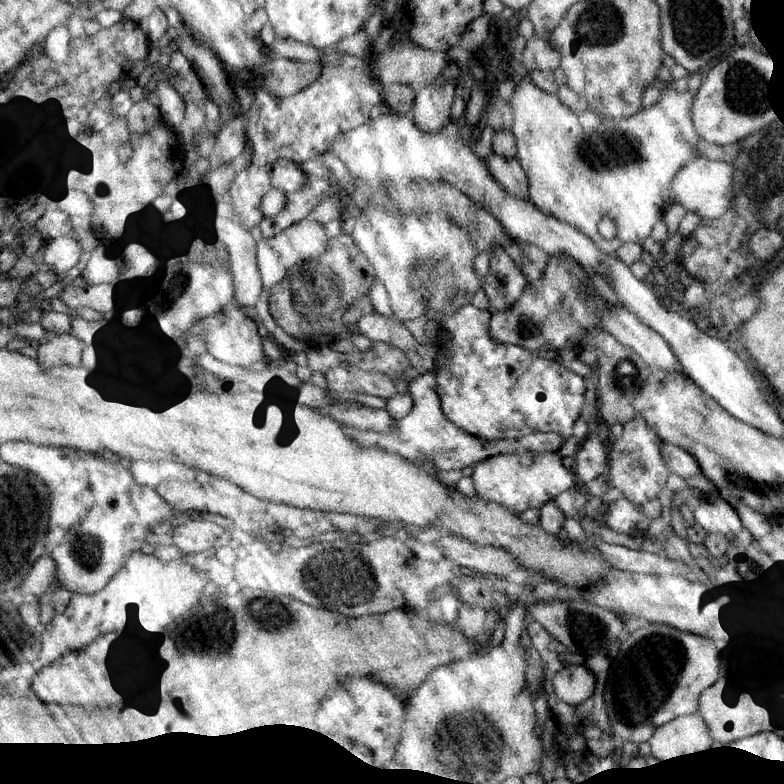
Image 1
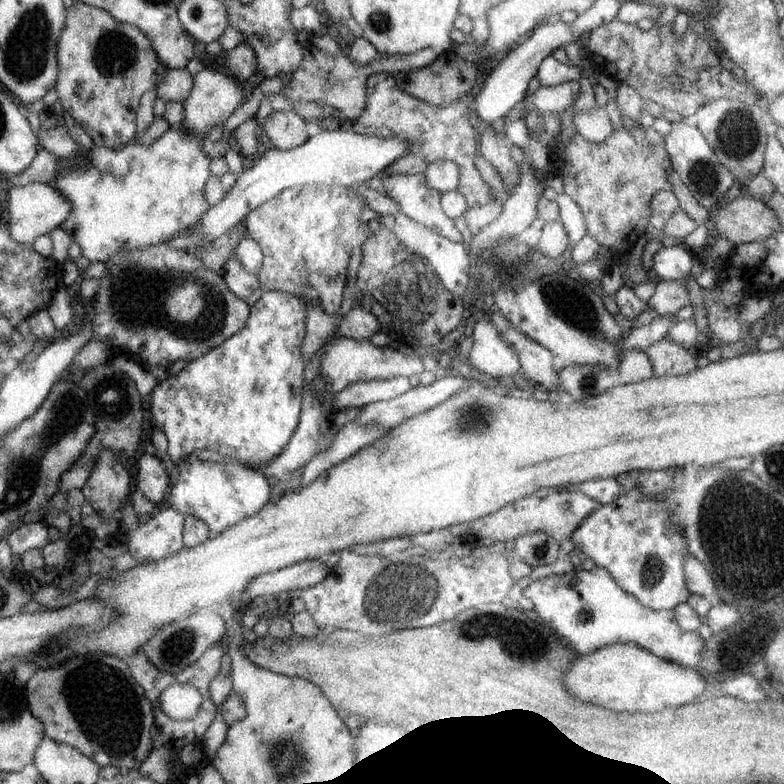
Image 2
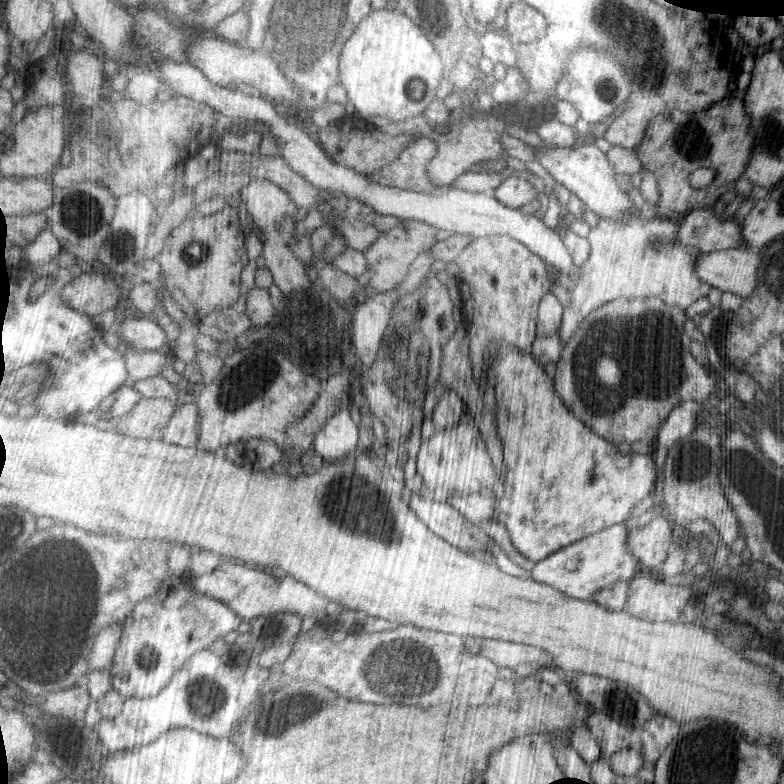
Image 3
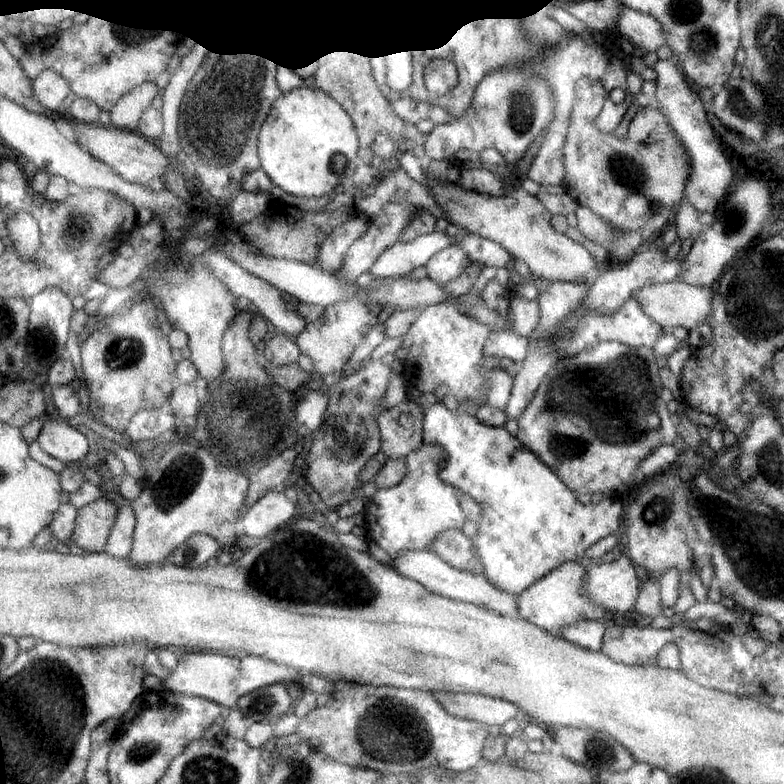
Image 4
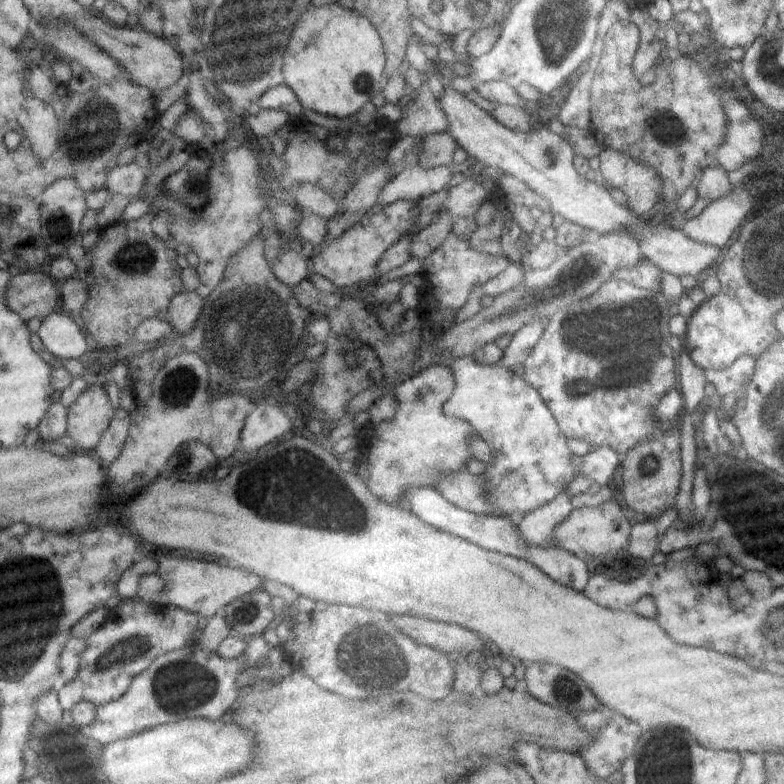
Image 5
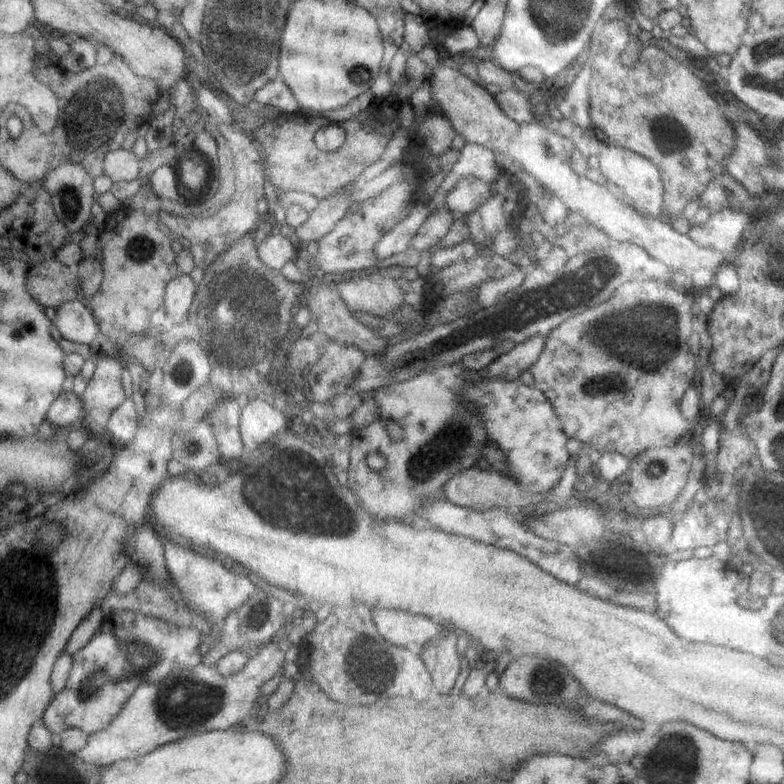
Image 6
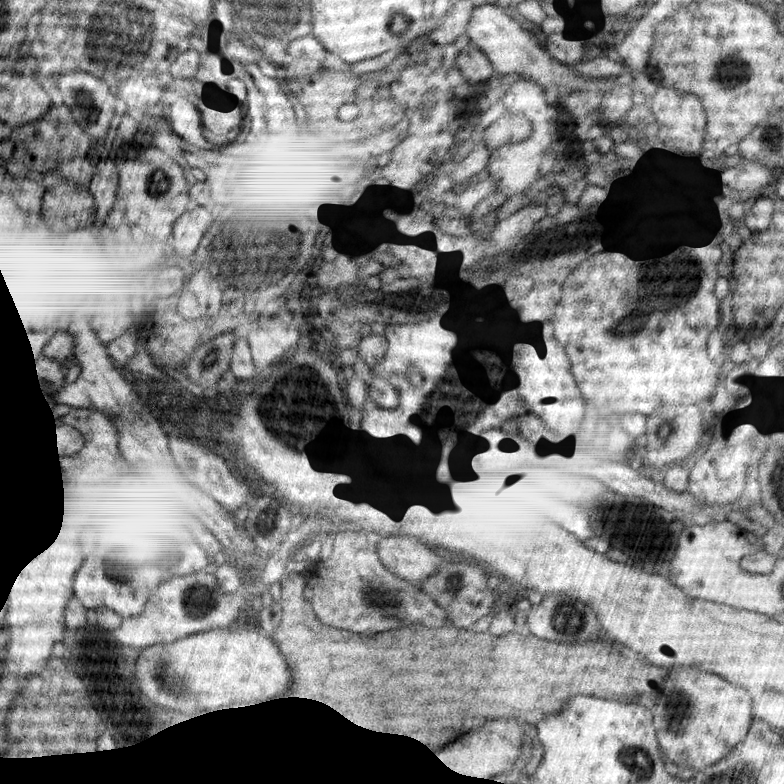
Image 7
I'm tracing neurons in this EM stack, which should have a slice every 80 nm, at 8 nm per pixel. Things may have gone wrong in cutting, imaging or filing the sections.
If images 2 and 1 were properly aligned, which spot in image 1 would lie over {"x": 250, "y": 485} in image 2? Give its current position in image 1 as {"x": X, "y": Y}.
{"x": 494, "y": 466}

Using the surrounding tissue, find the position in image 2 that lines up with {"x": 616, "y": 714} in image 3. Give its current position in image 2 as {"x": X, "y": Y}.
{"x": 189, "y": 652}

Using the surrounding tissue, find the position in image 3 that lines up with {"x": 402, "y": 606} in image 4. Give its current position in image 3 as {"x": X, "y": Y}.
{"x": 436, "y": 560}

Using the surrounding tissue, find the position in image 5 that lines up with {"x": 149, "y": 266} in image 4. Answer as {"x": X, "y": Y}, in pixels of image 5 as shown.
{"x": 166, "y": 172}

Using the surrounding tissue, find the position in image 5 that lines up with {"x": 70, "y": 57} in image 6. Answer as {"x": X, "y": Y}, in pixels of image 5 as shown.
{"x": 66, "y": 73}

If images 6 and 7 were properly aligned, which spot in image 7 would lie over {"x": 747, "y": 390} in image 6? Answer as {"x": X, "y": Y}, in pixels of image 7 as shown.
{"x": 766, "y": 339}

